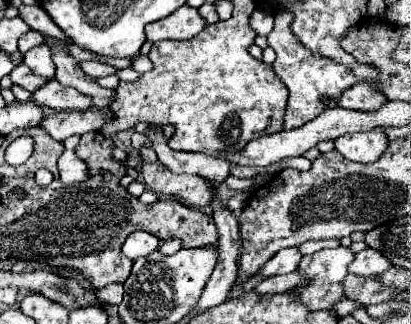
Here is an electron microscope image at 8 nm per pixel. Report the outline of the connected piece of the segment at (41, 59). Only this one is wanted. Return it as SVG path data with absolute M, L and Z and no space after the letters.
M46 45L34 47L28 53L24 53L24 63L32 69L32 73L40 75L40 77L54 77L54 61L52 61L52 53Z

